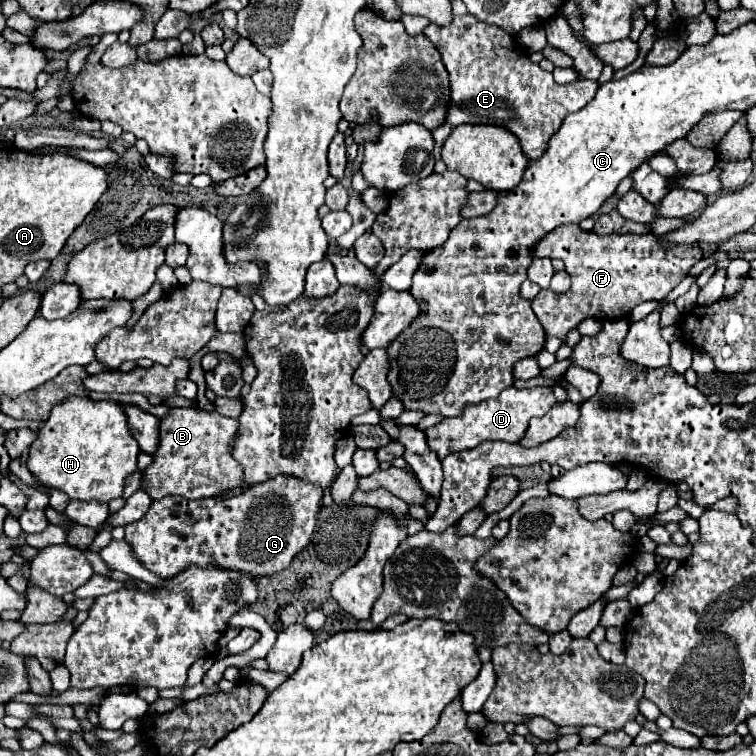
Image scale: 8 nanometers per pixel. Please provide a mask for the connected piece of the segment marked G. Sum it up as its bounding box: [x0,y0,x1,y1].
[124,475,322,579]

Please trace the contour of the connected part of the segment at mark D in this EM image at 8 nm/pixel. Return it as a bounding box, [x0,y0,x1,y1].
[426,387,556,461]

